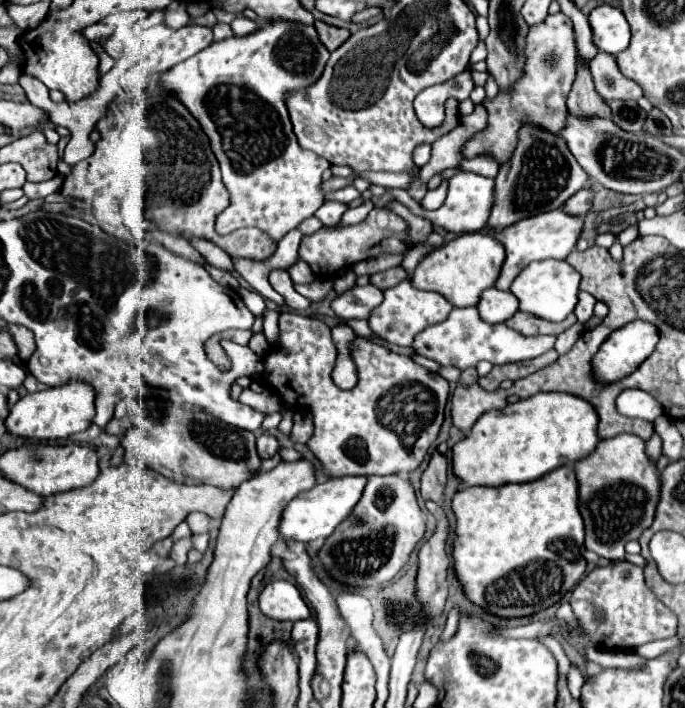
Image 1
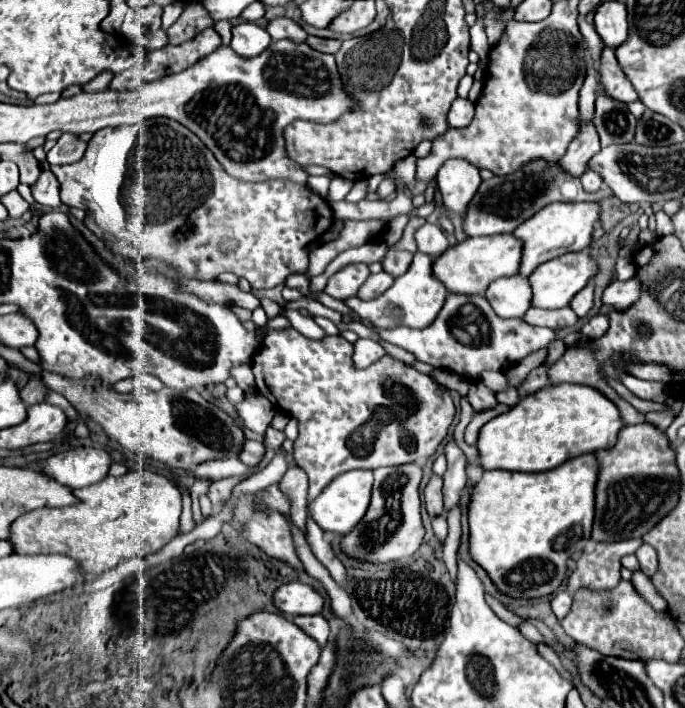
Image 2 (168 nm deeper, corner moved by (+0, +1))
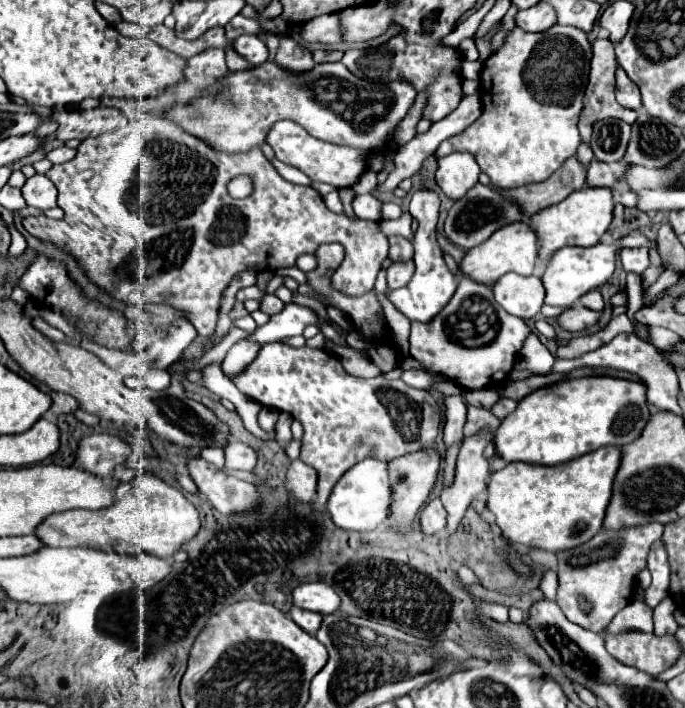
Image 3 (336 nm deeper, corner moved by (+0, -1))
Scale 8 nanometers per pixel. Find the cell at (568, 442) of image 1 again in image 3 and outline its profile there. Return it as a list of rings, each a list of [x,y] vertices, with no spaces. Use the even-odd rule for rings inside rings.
[[[579,377],[567,379],[561,383],[553,383],[549,387],[537,389],[523,397],[517,409],[507,415],[495,431],[495,451],[507,463],[523,461],[531,465],[561,465],[585,453],[591,453],[599,447],[607,445],[627,445],[635,437],[639,437],[641,429],[651,417],[651,407],[645,399],[643,383],[629,381],[629,379],[615,379],[615,377]]]

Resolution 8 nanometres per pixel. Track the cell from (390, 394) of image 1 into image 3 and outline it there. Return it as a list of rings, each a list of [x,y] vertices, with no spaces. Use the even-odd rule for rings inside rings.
[[[267,343],[261,347],[255,361],[233,379],[243,395],[255,399],[265,407],[285,411],[301,421],[303,439],[299,459],[317,471],[317,495],[311,501],[311,509],[323,513],[327,495],[333,485],[349,471],[355,463],[363,459],[391,461],[413,453],[419,449],[431,449],[435,445],[441,427],[441,409],[429,391],[409,387],[403,379],[387,379],[377,375],[373,379],[361,379],[349,375],[341,361],[327,353],[325,349],[313,347],[291,347],[287,343]],[[379,389],[397,389],[409,399],[417,401],[423,411],[423,421],[419,425],[419,437],[415,441],[405,441],[395,429],[395,423],[387,407],[379,401]]]

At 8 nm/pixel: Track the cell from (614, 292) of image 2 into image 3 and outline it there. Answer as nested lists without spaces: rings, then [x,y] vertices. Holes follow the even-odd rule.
[[[661,265],[661,267],[649,267],[647,271],[643,271],[643,275],[641,275],[641,283],[643,283],[643,289],[645,287],[649,287],[649,285],[653,285],[657,279],[659,279],[659,275],[665,271],[665,267]]]

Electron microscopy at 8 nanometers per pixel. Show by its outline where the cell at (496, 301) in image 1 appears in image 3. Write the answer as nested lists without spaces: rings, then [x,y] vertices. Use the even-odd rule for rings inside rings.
[[[507,273],[493,285],[493,295],[509,315],[531,319],[543,305],[545,289],[539,277]]]

